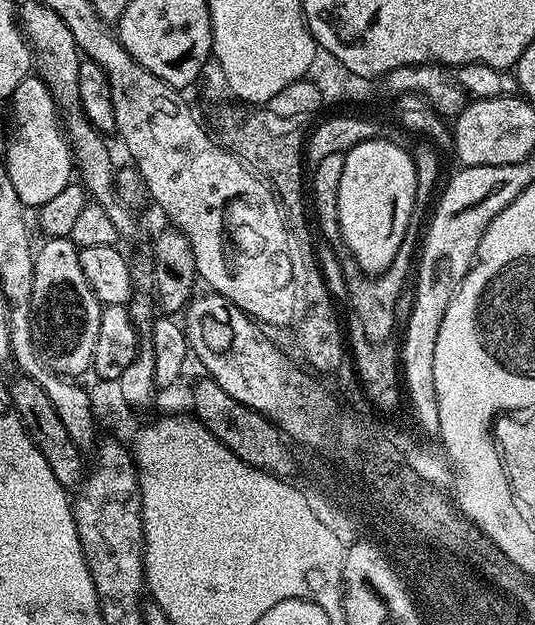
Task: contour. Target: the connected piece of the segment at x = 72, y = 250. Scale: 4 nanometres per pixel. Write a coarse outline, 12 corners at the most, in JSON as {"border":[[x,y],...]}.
{"border":[[77,244],[37,248],[32,309],[55,375],[94,361],[103,304]]}

